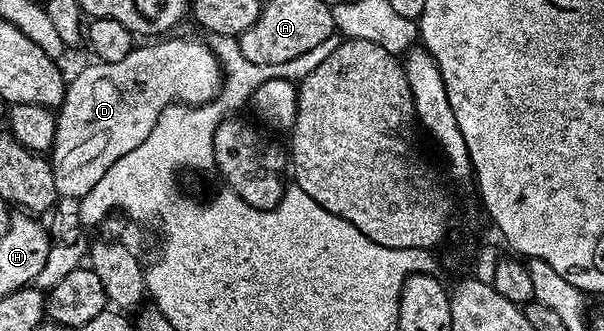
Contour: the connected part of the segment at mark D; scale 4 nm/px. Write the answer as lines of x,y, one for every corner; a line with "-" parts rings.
161,38
156,42
145,42
142,46
134,46
131,54
127,54
127,58
123,58
119,62
107,62
102,64
100,62
92,62
77,77
68,81
65,89
65,101
61,103
59,111
56,113
57,129
55,130
55,138
53,139
53,146
51,149
51,163
53,166
53,173
55,174
55,190
58,197
65,196
73,202
80,201
82,196
85,196
91,190
91,186
95,186
95,182
99,182
99,178
103,178
103,174
107,174
107,170
111,170
111,166
115,162
119,162
119,158
123,158
123,154
130,153
135,146
139,146
139,142
143,142
143,138
147,138
147,134
151,134
151,130
155,126
155,122
159,118
159,114
164,108
171,103
187,104
196,106
198,104
205,104
209,100
216,98
217,93
221,89
222,71
221,64
217,60
215,54
209,49
208,43
197,40
167,40
171,38

